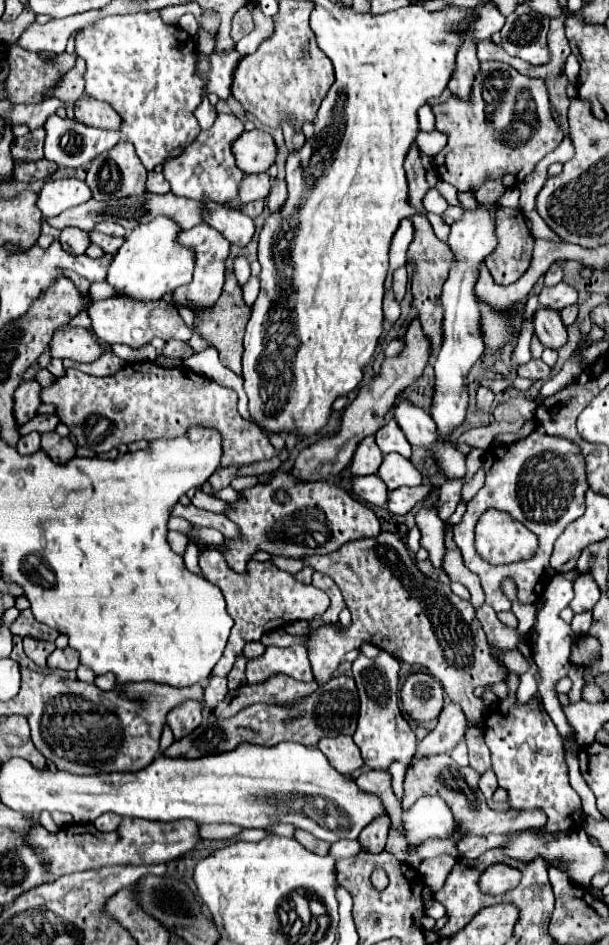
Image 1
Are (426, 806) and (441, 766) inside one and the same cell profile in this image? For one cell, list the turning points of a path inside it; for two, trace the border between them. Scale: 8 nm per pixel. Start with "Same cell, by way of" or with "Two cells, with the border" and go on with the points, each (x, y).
Two cells, with the border (402, 808), (409, 808), (422, 796), (439, 796), (449, 805), (462, 835)

